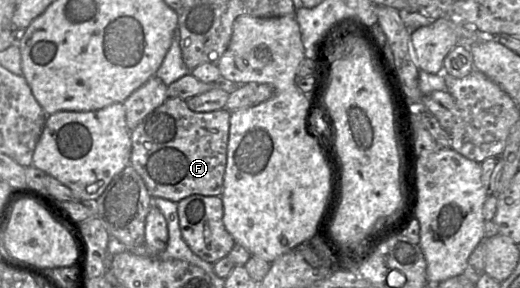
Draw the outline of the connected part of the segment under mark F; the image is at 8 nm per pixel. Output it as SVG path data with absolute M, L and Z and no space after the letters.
M168 98L161 106L143 119L143 121L131 132L132 151L130 165L141 176L152 198L160 197L178 203L182 199L194 194L203 196L221 196L227 163L230 115L231 111L226 108L211 112L194 112L188 108L186 101L179 98Z

